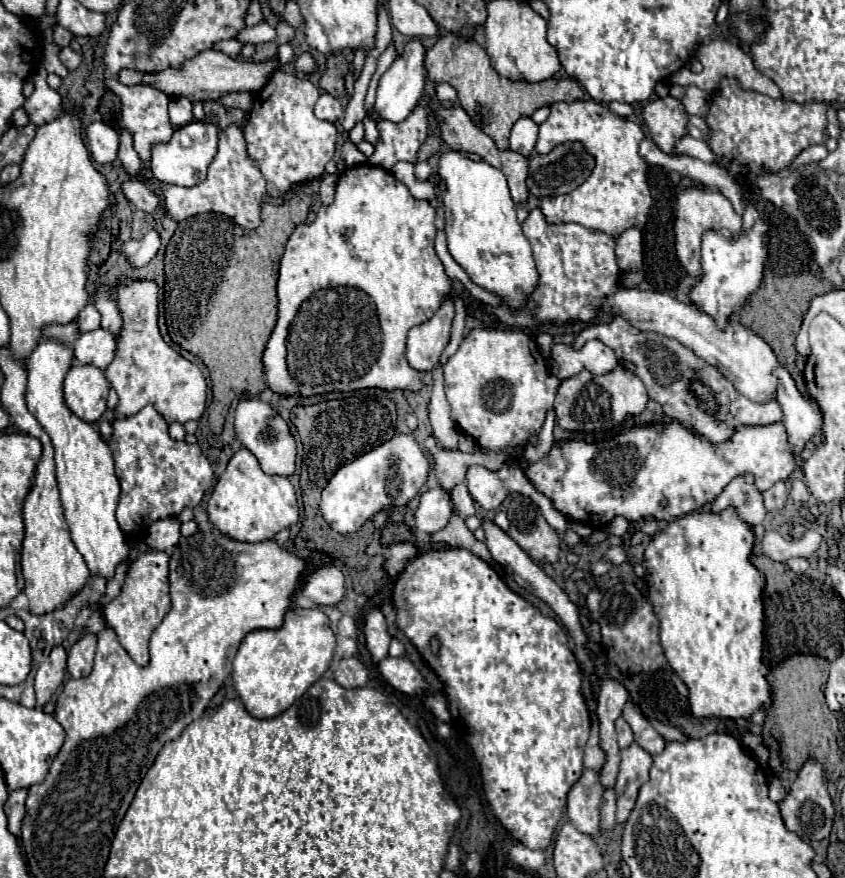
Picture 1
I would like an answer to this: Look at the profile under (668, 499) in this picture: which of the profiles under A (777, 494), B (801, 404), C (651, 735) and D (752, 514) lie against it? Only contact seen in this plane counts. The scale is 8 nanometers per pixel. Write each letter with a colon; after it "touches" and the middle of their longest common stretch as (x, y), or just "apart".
A: touches (773, 485)
B: touches (792, 444)
C: apart
D: touches (733, 479)

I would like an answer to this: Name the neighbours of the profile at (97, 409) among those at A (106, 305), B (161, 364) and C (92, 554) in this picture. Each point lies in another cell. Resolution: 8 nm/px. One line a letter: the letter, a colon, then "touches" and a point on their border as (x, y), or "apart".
A: apart
B: touches (106, 378)
C: touches (66, 403)

